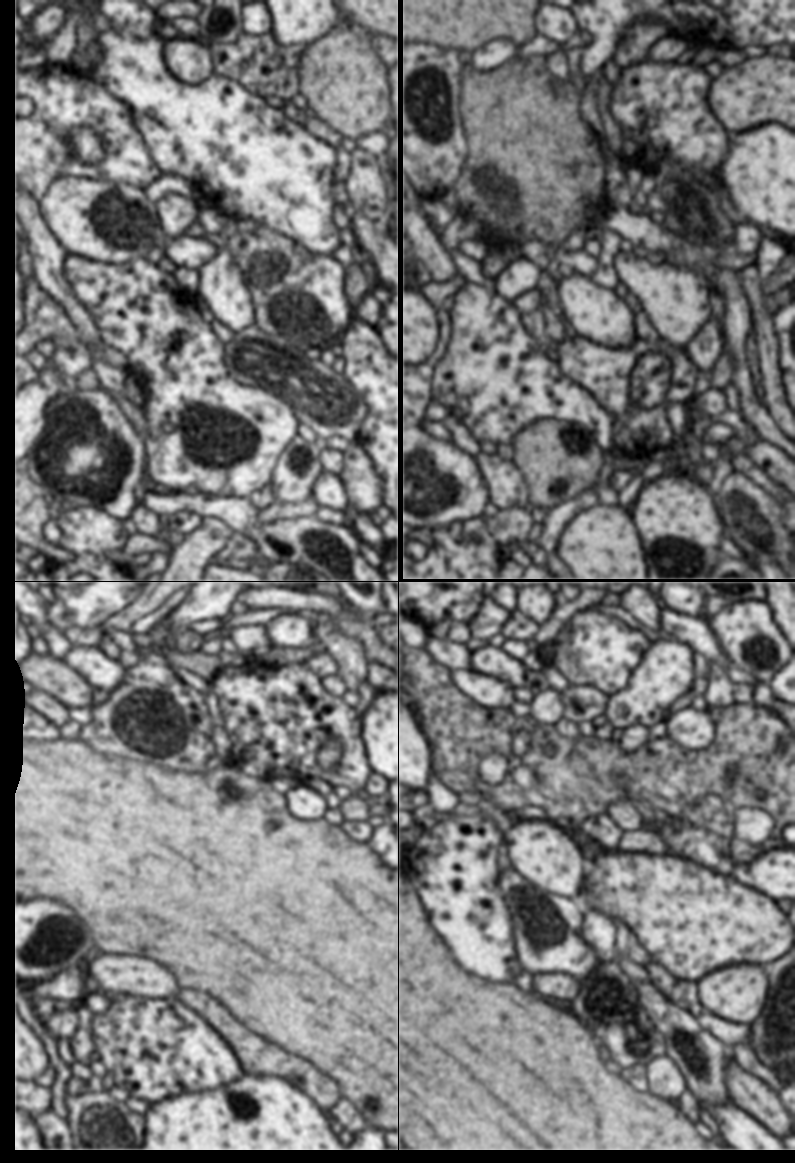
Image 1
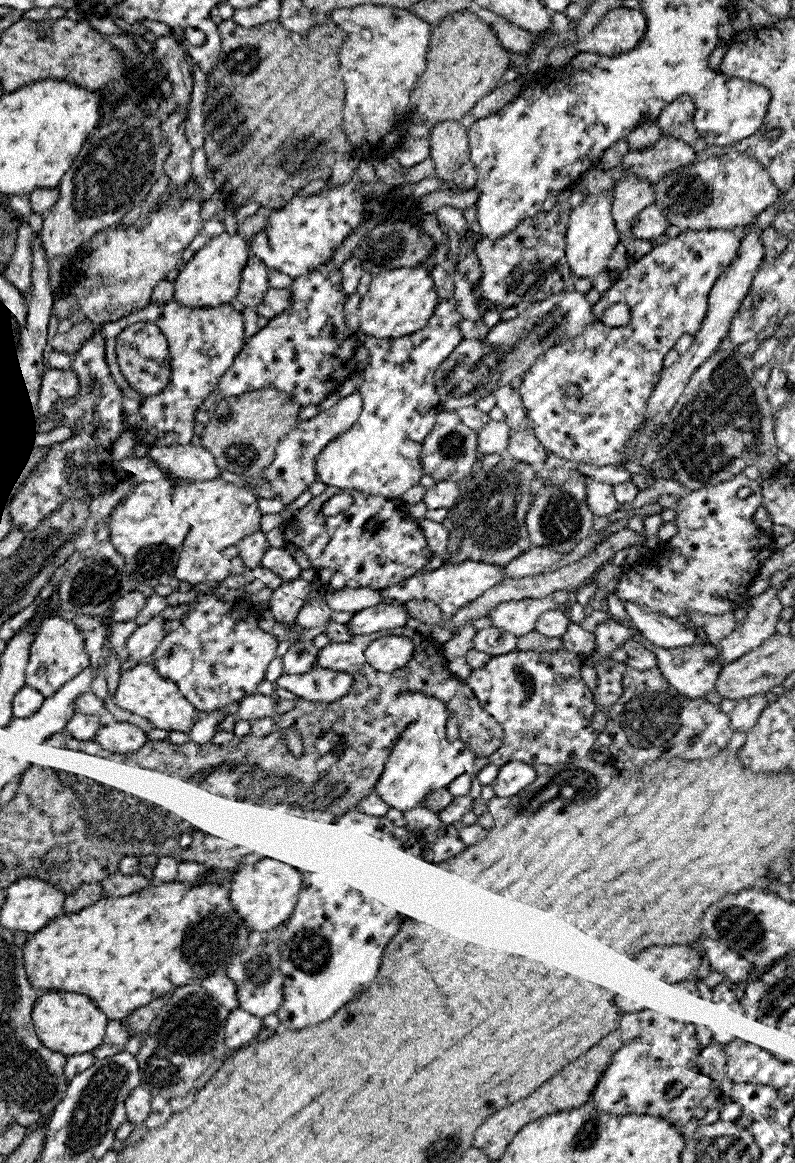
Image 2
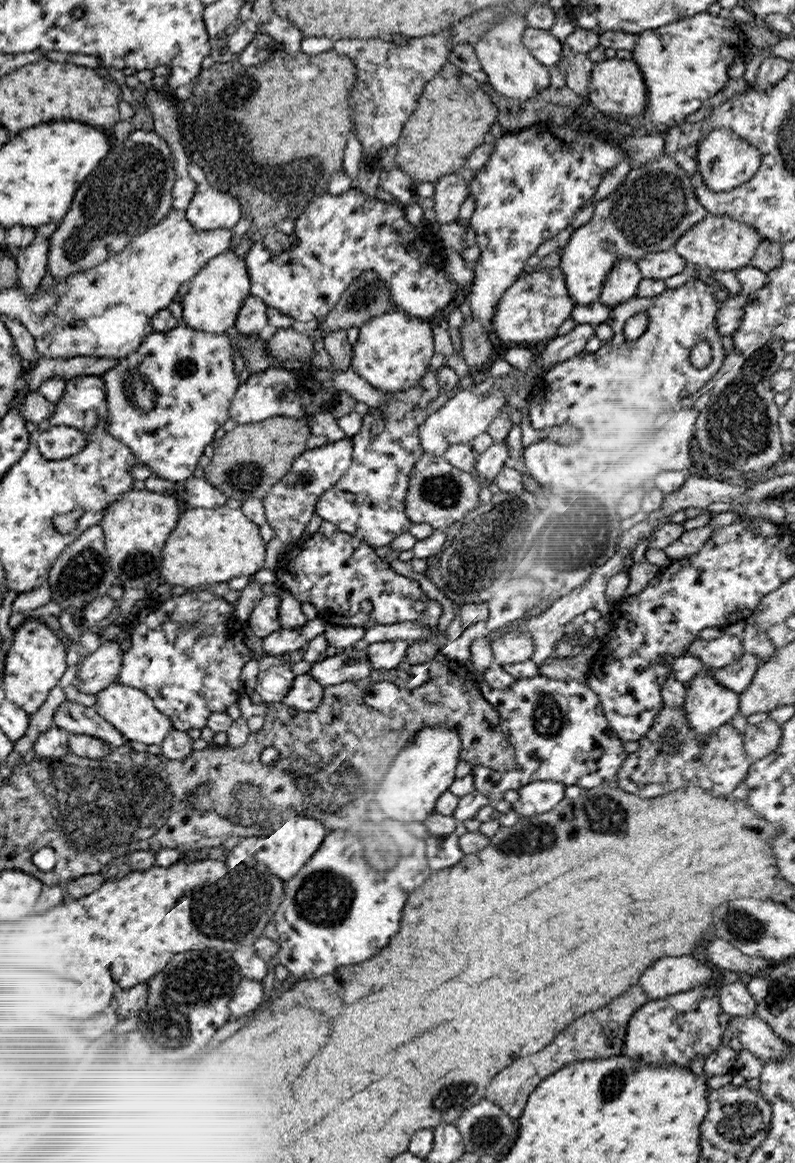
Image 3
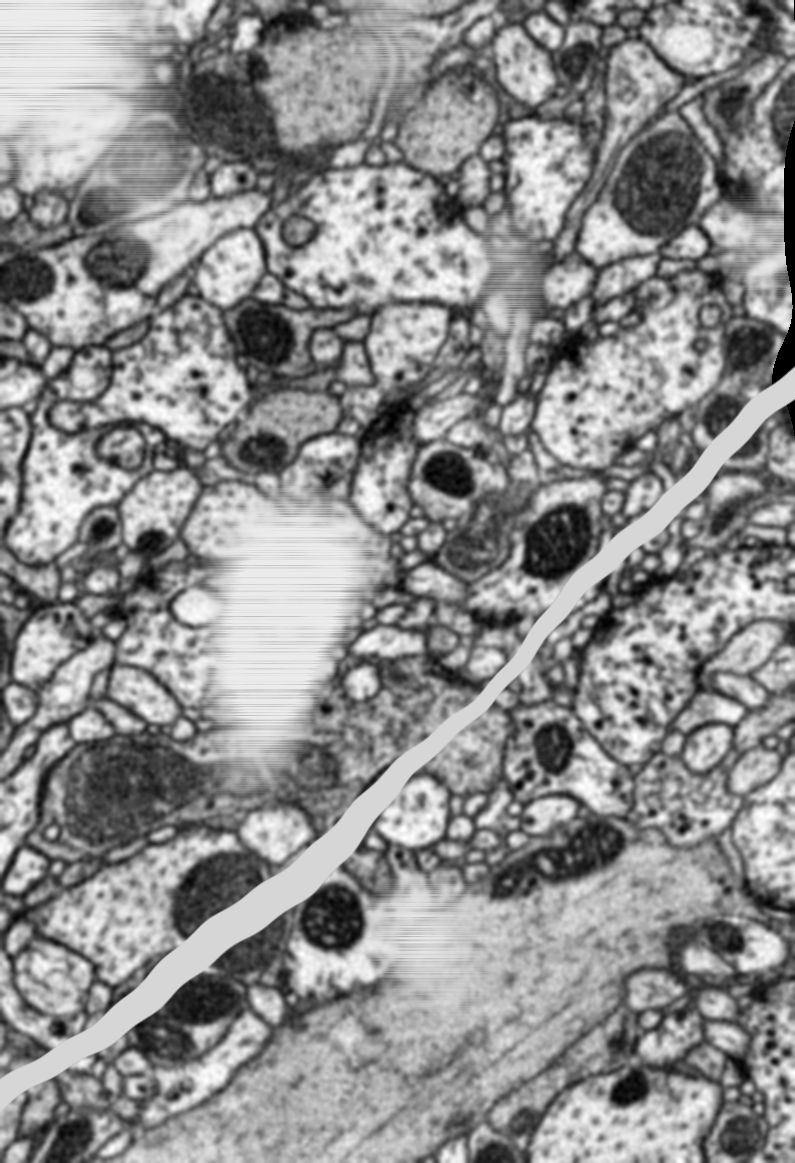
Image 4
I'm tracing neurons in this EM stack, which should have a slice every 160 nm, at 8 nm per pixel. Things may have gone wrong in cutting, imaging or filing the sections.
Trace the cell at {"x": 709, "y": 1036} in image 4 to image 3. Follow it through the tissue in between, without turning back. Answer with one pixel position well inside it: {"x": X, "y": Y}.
{"x": 756, "y": 1036}

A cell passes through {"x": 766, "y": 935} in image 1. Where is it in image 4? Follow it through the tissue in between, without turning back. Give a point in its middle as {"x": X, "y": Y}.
{"x": 201, "y": 891}

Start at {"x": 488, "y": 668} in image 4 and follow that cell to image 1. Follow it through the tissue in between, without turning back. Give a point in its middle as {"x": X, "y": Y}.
{"x": 290, "y": 630}

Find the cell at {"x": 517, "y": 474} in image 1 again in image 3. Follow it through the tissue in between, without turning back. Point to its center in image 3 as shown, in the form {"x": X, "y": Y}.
{"x": 288, "y": 508}

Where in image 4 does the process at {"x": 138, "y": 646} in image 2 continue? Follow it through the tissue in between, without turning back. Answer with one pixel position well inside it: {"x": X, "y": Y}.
{"x": 67, "y": 693}

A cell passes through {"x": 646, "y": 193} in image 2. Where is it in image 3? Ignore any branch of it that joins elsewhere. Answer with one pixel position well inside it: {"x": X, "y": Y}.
{"x": 623, "y": 279}

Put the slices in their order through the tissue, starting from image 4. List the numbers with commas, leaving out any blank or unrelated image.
4, 3, 2, 1

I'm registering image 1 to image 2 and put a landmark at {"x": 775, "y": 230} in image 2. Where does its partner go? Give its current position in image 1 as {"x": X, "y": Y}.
{"x": 30, "y": 259}

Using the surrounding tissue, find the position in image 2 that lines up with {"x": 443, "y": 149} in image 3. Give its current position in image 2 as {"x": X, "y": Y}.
{"x": 453, "y": 106}

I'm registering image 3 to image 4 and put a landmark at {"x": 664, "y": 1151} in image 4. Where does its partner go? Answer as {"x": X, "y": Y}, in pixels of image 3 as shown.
{"x": 671, "y": 1132}

